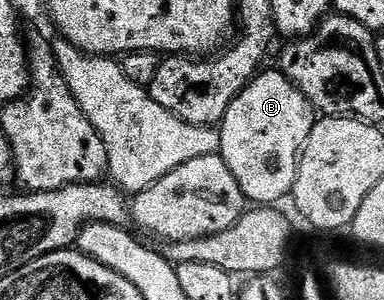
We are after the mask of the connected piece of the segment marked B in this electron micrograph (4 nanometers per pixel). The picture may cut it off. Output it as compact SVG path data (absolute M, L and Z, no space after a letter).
M278 68L264 69L229 104L219 123L219 153L237 176L244 199L251 204L279 204L295 187L299 156L317 121L311 101Z

